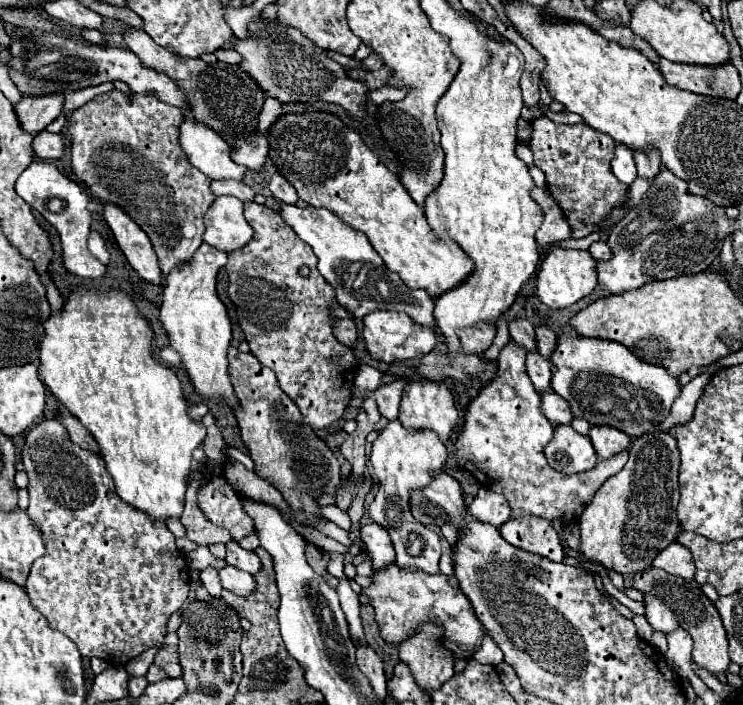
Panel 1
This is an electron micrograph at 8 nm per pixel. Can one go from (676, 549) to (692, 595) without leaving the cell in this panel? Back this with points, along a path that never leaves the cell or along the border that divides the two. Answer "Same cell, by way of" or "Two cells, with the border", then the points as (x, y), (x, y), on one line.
Two cells, with the border (652, 567), (661, 568), (662, 570), (668, 572), (668, 574), (672, 574), (672, 576), (679, 576), (684, 580), (695, 579)

